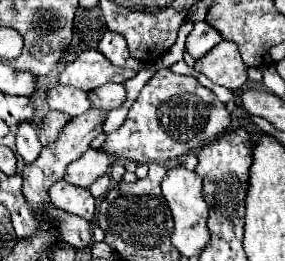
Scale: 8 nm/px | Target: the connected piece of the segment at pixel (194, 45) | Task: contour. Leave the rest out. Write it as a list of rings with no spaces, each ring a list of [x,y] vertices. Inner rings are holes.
[[[196,21],[194,29],[190,31],[190,35],[186,39],[186,49],[194,59],[200,59],[220,41],[222,41],[222,35],[208,21]]]

